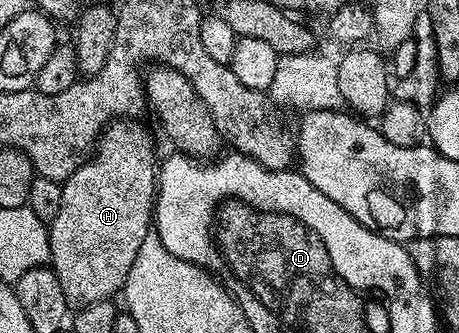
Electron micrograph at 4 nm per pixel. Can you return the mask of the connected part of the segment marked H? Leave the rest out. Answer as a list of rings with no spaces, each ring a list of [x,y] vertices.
[[[117,120],[104,127],[90,160],[83,162],[62,184],[62,208],[58,208],[58,216],[54,216],[48,226],[52,253],[50,265],[72,308],[98,304],[98,300],[109,300],[119,295],[142,240],[154,226],[158,189],[156,146],[146,127],[131,126],[130,123]]]

